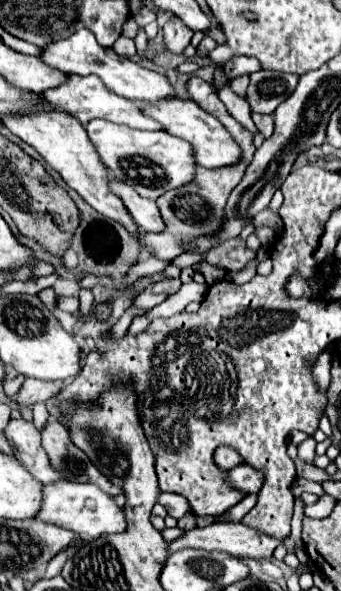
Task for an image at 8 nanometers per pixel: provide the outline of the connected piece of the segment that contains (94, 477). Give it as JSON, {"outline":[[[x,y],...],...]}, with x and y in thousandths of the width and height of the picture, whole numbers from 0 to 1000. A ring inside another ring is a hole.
{"outline":[[[147,709],[141,719],[123,726],[123,756],[147,773],[152,790],[182,800],[199,814],[229,817],[276,817],[317,838],[358,838],[364,827],[328,821],[252,773],[246,763],[235,763],[199,739],[199,729],[164,712]]]}

